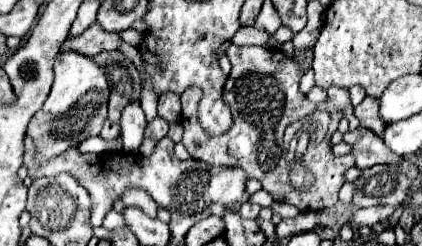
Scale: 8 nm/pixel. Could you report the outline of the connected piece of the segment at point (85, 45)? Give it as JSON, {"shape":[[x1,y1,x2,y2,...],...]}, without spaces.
{"shape":[[99,24,89,26,81,36,69,36,67,42,61,44,61,52,79,52,85,56,95,56,103,50,117,50,121,44,119,34,105,32]]}

